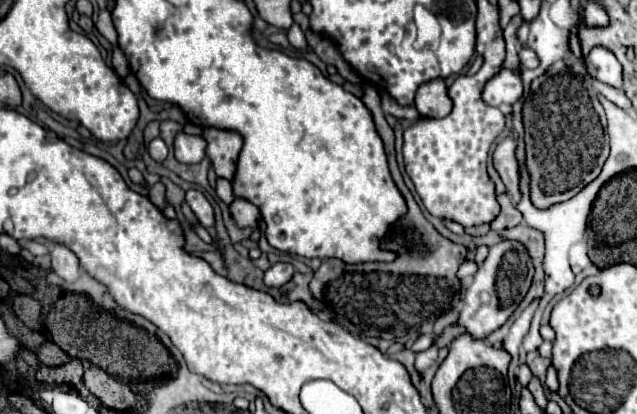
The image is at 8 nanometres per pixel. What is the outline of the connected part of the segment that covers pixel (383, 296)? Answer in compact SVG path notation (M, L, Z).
M311 30L305 32L309 46L313 52L325 62L337 68L337 72L351 84L357 84L363 90L363 104L371 110L377 132L385 144L387 160L389 160L389 170L391 176L401 190L401 194L407 200L409 212L393 224L393 228L387 232L387 236L381 240L383 250L393 250L397 252L397 260L393 262L367 262L367 264L345 264L341 260L325 260L319 270L315 272L311 280L311 292L313 296L327 306L327 310L337 318L337 322L349 330L355 336L369 338L369 336L381 336L385 340L399 340L407 336L411 330L417 330L427 322L429 318L443 316L449 308L453 298L461 292L461 280L457 278L457 268L465 260L465 246L455 244L441 236L433 224L423 216L419 204L415 202L413 194L405 186L401 172L397 168L395 160L395 148L393 148L393 130L387 124L383 110L381 110L381 96L379 92L371 86L365 84L361 78L357 80L357 74L353 76L353 68L343 60L335 44L319 34L313 34Z

